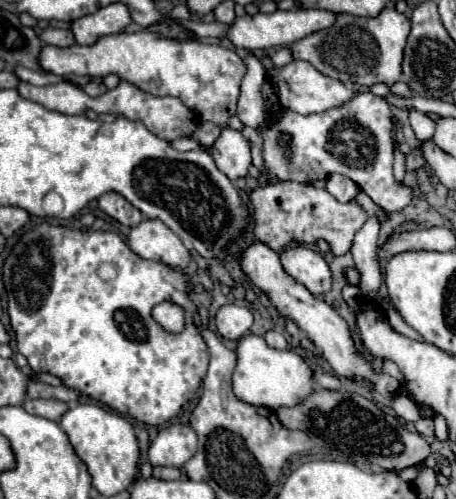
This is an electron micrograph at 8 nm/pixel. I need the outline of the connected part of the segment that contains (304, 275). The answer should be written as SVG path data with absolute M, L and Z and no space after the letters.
M297 245L281 253L281 263L283 269L313 295L321 295L331 289L331 271L319 253Z

